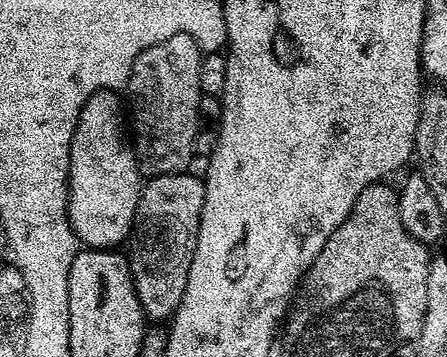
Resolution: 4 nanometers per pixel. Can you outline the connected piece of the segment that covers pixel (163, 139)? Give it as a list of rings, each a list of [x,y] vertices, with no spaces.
[[[179,32],[138,54],[130,70],[126,85],[128,100],[132,103],[130,128],[136,131],[134,151],[136,164],[145,177],[165,176],[171,172],[182,172],[189,167],[196,152],[196,131],[200,129],[200,61],[202,53],[198,42],[190,34]]]

